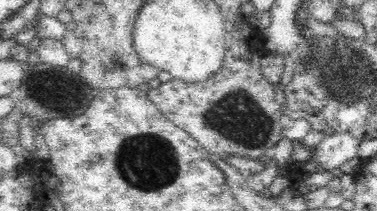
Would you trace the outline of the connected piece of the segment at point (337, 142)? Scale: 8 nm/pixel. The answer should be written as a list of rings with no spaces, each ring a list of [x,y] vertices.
[[[352,134],[327,135],[313,149],[313,162],[318,171],[338,172],[340,166],[358,156],[360,141]]]

